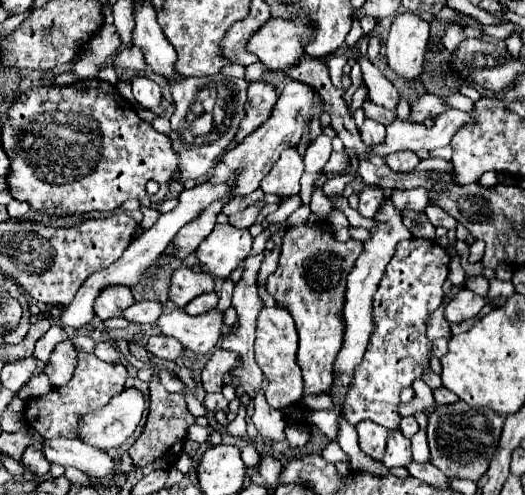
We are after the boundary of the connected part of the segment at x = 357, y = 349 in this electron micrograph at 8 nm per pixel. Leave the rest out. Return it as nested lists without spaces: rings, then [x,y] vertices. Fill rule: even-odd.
[[[386,197],[386,211],[382,211],[382,215],[374,217],[378,221],[378,227],[372,231],[372,239],[364,241],[364,255],[362,259],[358,259],[358,263],[354,265],[350,279],[348,279],[348,289],[346,289],[346,305],[344,305],[344,321],[346,321],[346,331],[344,331],[344,343],[342,349],[338,353],[338,357],[334,359],[334,381],[330,385],[330,397],[332,397],[332,409],[328,411],[308,411],[310,415],[310,425],[316,425],[330,441],[336,441],[338,435],[338,421],[342,415],[342,405],[346,399],[346,393],[350,389],[350,383],[354,379],[354,367],[358,367],[358,363],[362,363],[364,351],[370,343],[370,335],[374,331],[374,317],[372,317],[372,303],[374,303],[374,293],[378,291],[378,283],[384,275],[386,265],[390,263],[390,259],[394,257],[396,245],[404,239],[410,239],[412,233],[402,225],[402,219],[398,215],[398,211],[394,211],[394,205],[390,203],[390,199]]]

